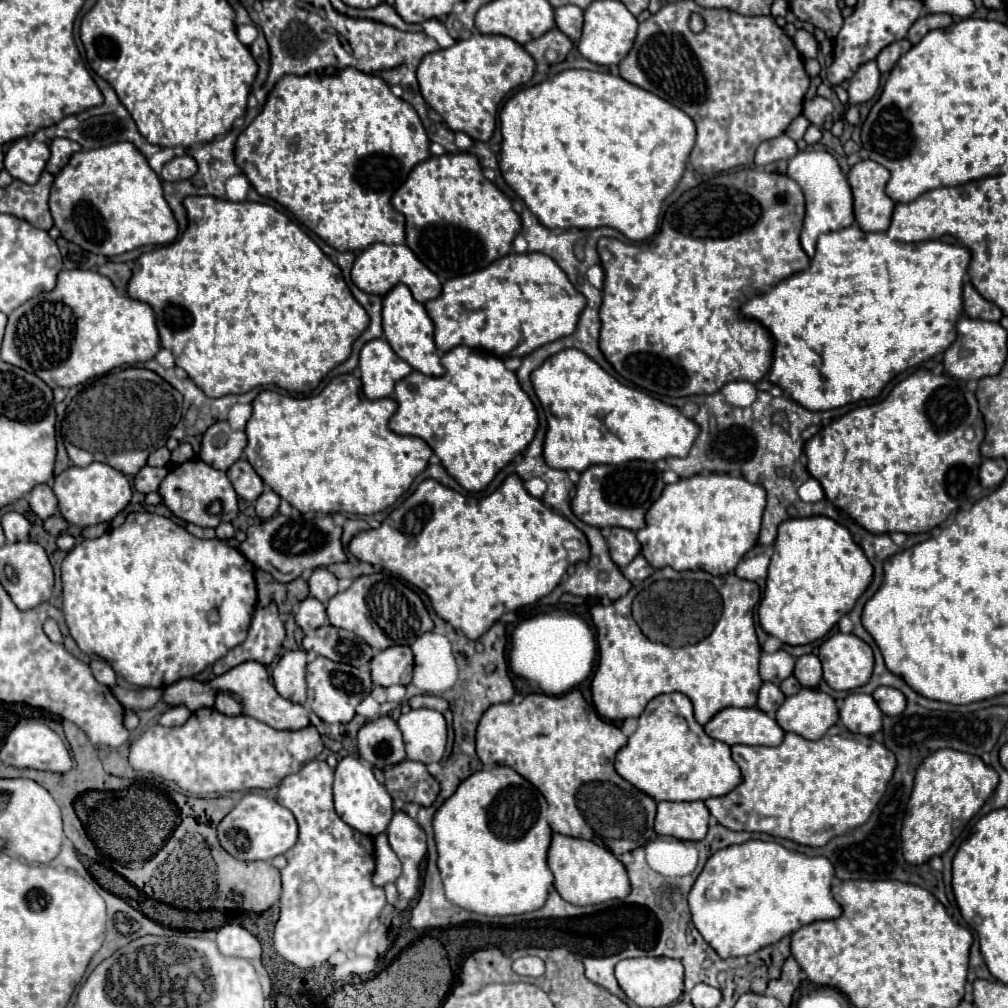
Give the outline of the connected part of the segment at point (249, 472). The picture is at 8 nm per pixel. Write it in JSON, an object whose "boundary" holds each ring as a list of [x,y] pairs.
{"boundary":[[[240,458],[236,464],[232,464],[232,468],[228,470],[228,478],[236,488],[236,494],[244,500],[254,502],[264,492],[262,478],[256,474],[246,458]]]}

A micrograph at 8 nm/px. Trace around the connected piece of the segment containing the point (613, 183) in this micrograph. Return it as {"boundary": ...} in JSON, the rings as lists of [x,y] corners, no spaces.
{"boundary":[[[564,70],[564,72],[556,74],[554,78],[548,78],[536,86],[528,86],[528,88],[518,90],[500,110],[500,128],[502,128],[500,172],[506,180],[506,184],[526,202],[526,206],[538,218],[540,224],[544,224],[550,230],[552,228],[592,230],[592,228],[600,228],[600,226],[610,226],[610,228],[620,230],[626,238],[630,238],[634,242],[646,240],[658,230],[658,218],[662,212],[662,202],[678,186],[678,182],[684,174],[684,168],[686,168],[688,154],[694,148],[694,140],[696,140],[696,126],[694,126],[692,118],[686,112],[682,112],[680,108],[672,106],[670,102],[658,98],[656,94],[652,94],[640,86],[626,82],[620,76],[604,74],[604,72],[590,72],[590,70]]]}

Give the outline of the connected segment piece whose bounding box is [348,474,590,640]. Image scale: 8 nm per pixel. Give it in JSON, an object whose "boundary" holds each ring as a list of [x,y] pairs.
{"boundary":[[[510,474],[494,494],[484,498],[464,496],[436,480],[424,480],[380,528],[356,534],[348,548],[358,560],[400,574],[426,592],[436,614],[470,640],[478,640],[506,612],[534,604],[550,594],[560,584],[570,564],[590,558],[590,546],[584,532],[542,500],[530,496],[522,478],[516,474]]]}

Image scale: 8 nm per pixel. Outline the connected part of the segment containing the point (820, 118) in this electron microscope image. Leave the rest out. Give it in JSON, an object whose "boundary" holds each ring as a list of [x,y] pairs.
{"boundary":[[[814,96],[812,100],[806,100],[804,102],[804,116],[814,124],[814,126],[822,126],[824,124],[824,118],[826,114],[830,114],[834,110],[832,102],[822,98],[822,96]]]}

